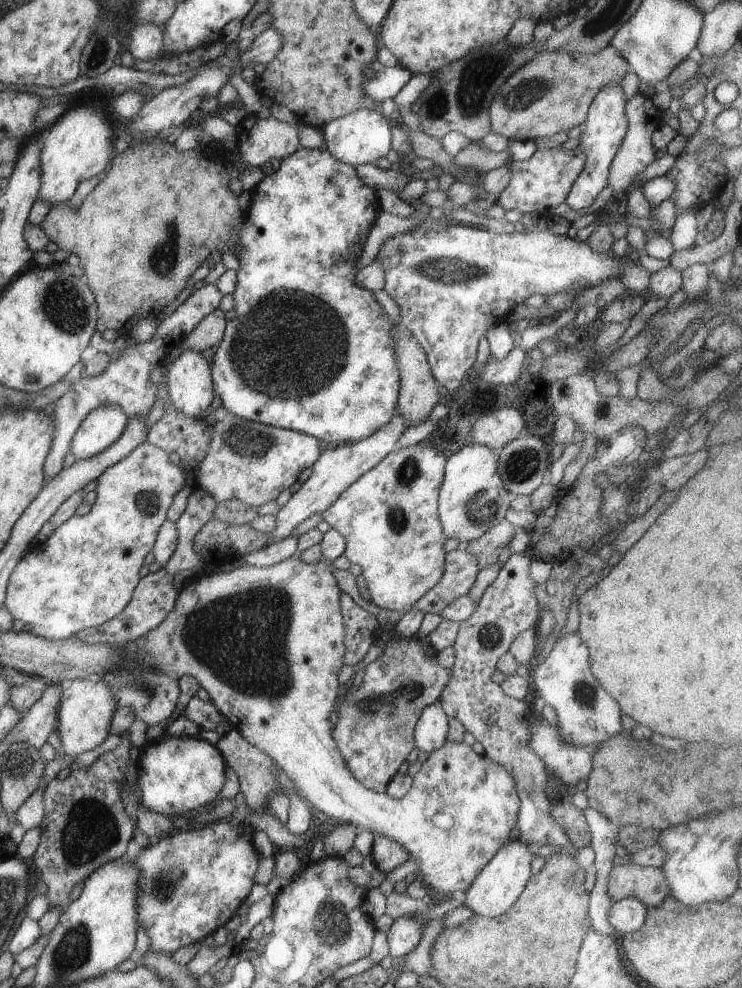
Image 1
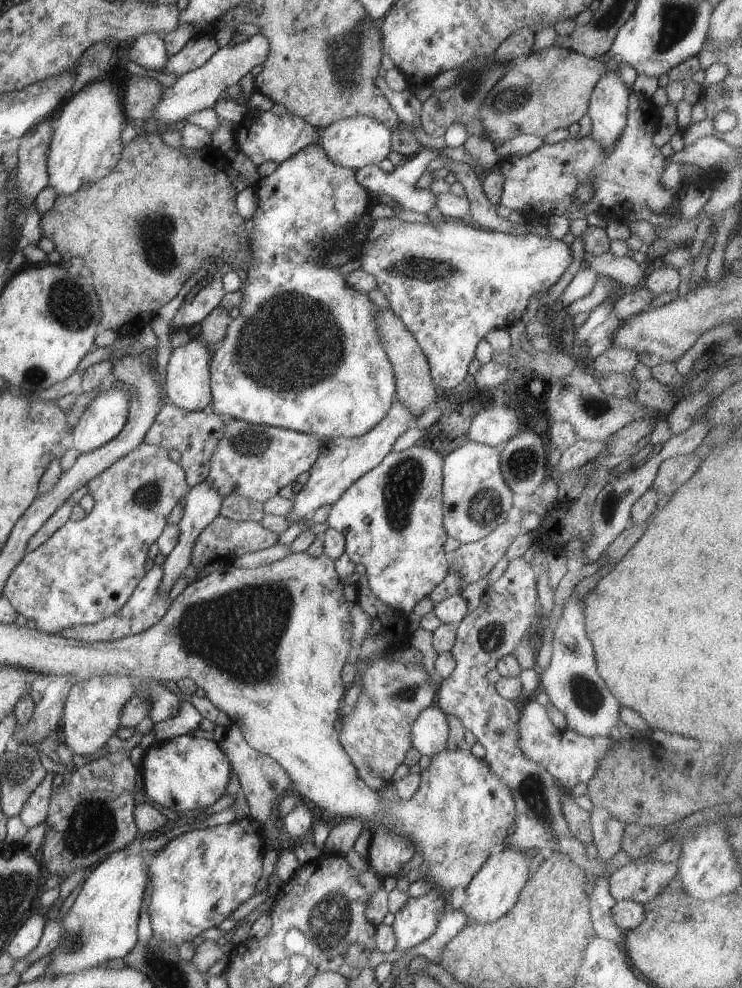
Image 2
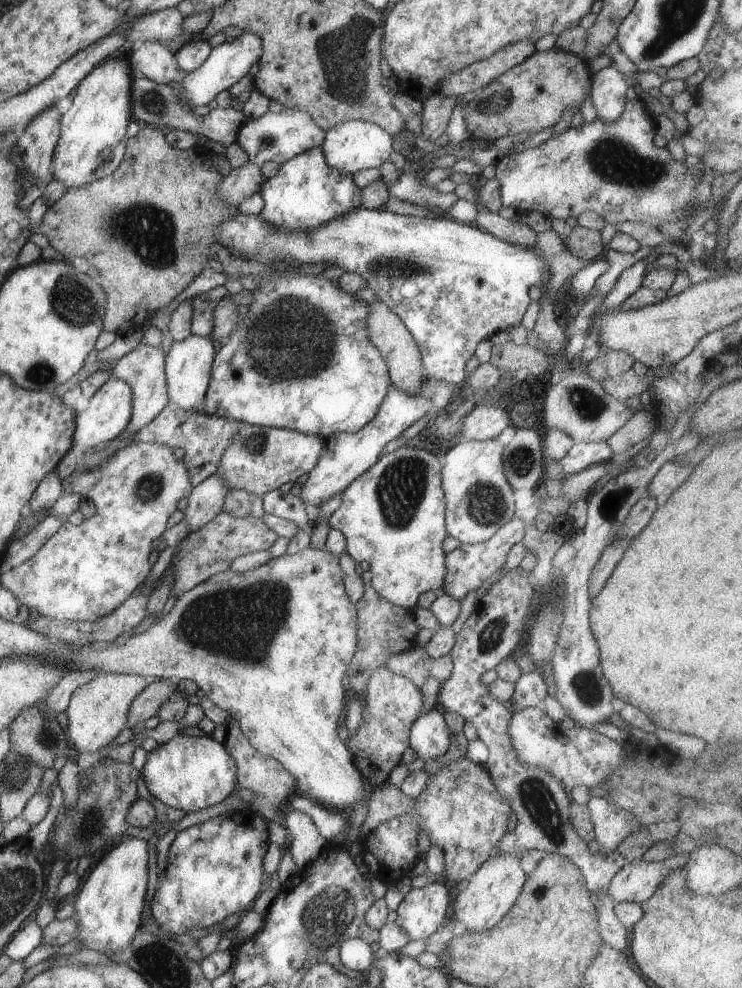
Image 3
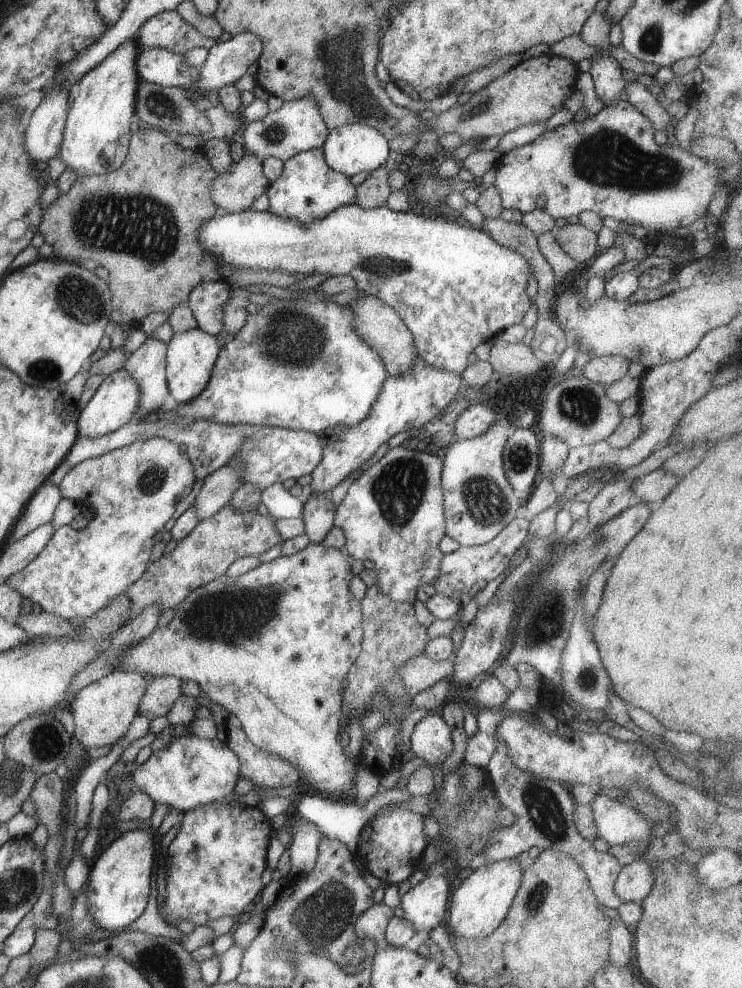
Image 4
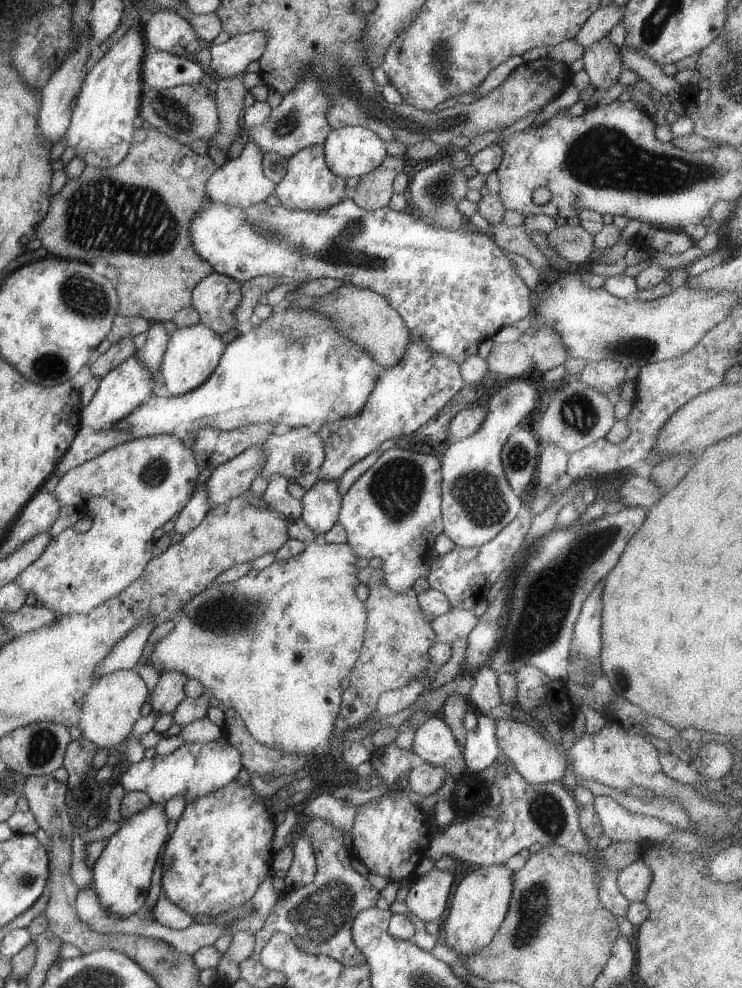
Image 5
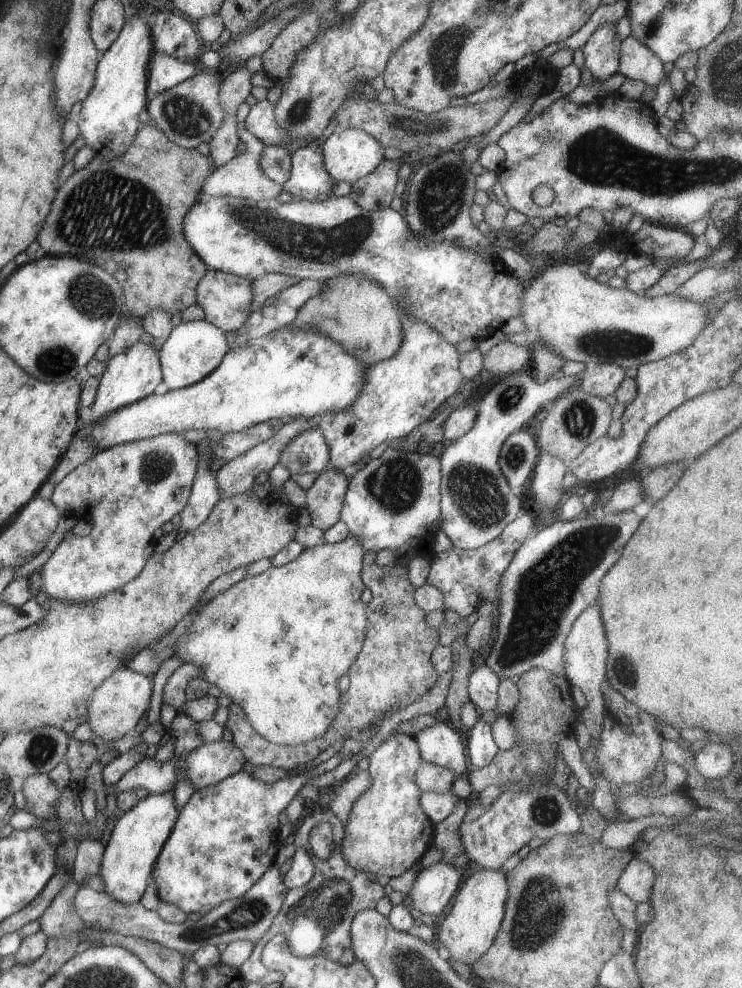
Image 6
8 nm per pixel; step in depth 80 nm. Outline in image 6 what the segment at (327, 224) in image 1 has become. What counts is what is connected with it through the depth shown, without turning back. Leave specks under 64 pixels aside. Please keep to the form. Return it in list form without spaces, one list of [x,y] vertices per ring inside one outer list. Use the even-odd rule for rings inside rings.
[[[317,142],[292,150],[291,175],[283,189],[293,194],[294,200],[324,200],[333,195],[334,183],[324,168],[323,151]],[[291,324],[280,326],[278,330],[257,339],[244,337],[240,341],[239,350],[232,354],[226,353],[216,370],[196,384],[169,390],[163,395],[154,392],[130,406],[112,411],[94,426],[89,426],[86,431],[80,432],[87,433],[101,451],[125,442],[170,433],[180,435],[190,429],[198,429],[202,433],[208,430],[218,431],[220,434],[241,433],[252,425],[270,419],[282,419],[286,422],[296,417],[307,419],[312,419],[314,416],[322,417],[326,411],[344,410],[358,398],[361,386],[368,380],[364,378],[368,367],[342,349],[339,343],[330,337],[314,334],[305,329],[292,329]]]

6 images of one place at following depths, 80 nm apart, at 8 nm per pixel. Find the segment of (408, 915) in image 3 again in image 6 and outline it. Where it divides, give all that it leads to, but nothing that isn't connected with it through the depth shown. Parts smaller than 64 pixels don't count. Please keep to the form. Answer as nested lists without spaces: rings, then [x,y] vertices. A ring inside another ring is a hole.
[[[439,861],[421,869],[409,892],[413,908],[433,918],[440,916],[462,883],[462,874],[449,863]]]

